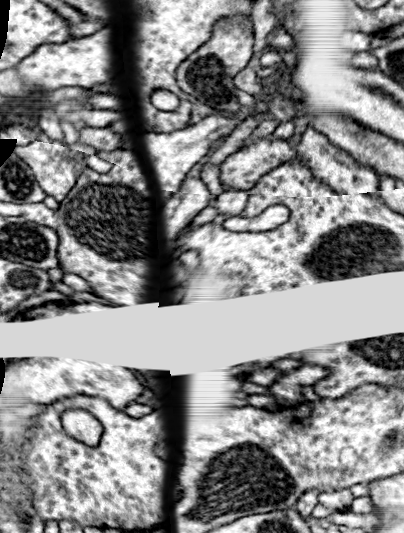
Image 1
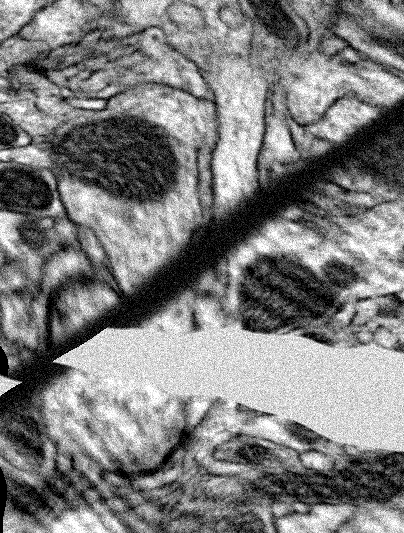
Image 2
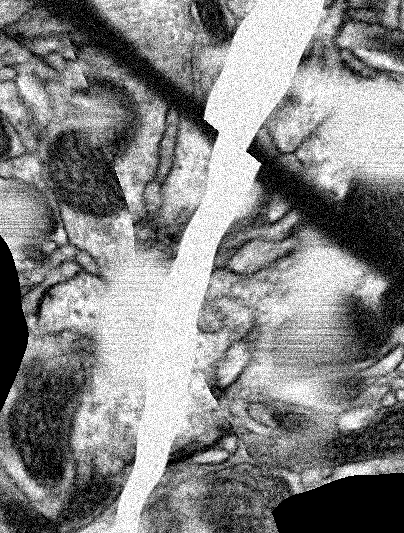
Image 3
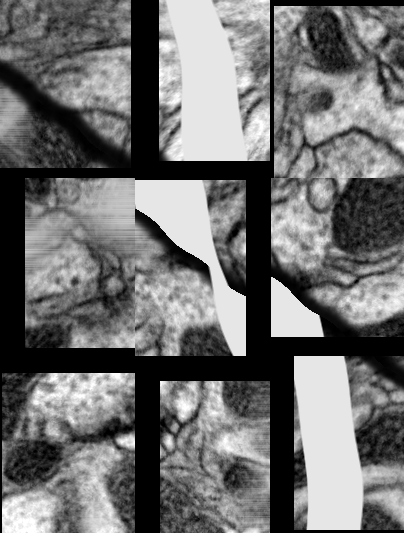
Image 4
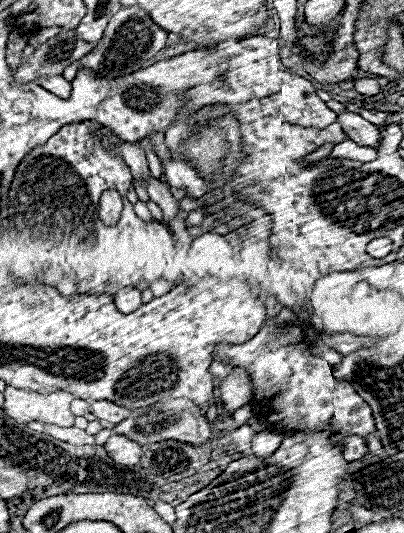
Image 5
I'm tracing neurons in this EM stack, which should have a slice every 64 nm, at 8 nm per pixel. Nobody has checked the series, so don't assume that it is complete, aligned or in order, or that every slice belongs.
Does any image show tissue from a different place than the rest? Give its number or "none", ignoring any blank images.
none

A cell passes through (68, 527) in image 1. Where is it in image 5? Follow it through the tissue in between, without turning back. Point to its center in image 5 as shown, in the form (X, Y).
(353, 450)

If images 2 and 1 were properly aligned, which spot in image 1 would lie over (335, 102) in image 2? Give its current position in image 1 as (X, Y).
(268, 173)

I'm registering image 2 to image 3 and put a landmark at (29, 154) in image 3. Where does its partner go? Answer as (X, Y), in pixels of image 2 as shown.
(32, 145)

